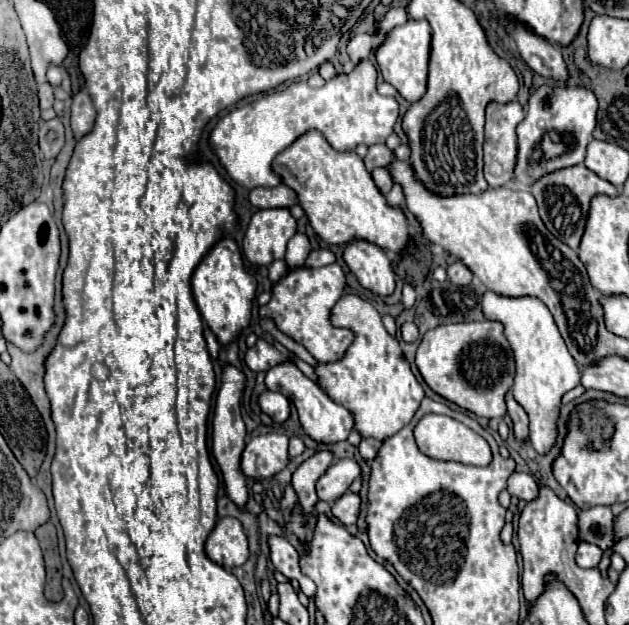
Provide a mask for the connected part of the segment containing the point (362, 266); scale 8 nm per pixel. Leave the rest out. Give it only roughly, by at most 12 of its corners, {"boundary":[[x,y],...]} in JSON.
{"boundary":[[347,244],[343,258],[365,290],[395,292],[391,262],[375,244]]}

